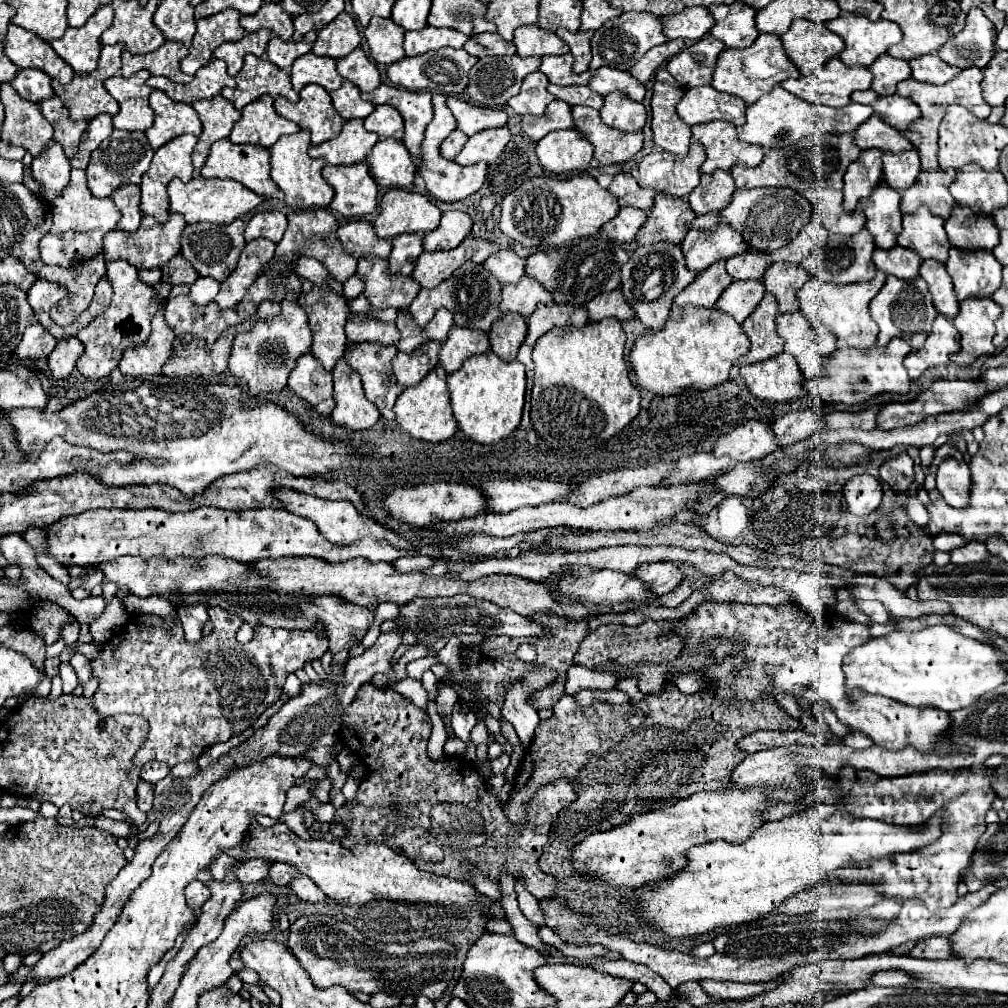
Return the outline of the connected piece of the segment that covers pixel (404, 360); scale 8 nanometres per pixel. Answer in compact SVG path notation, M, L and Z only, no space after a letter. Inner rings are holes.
M427 342L427 344L421 344L411 354L397 352L397 356L393 358L393 374L397 378L397 384L401 388L419 384L425 378L425 374L431 368L435 368L439 350L441 350L439 342Z

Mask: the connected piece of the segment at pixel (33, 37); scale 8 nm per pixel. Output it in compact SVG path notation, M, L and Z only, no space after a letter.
M11 24L3 44L7 58L19 68L37 68L47 72L51 78L61 78L63 74L63 84L69 84L75 76L71 66L55 56L55 50L49 42L21 26Z

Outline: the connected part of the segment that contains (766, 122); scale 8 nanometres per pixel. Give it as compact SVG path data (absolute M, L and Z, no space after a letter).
M775 86L769 94L765 94L761 100L751 104L747 108L747 122L739 132L739 138L747 144L757 144L761 148L785 148L789 144L799 142L805 136L815 136L815 134L845 134L845 132L855 132L869 116L873 110L863 104L849 104L843 108L829 108L829 106L817 106L811 102L805 102L781 86Z

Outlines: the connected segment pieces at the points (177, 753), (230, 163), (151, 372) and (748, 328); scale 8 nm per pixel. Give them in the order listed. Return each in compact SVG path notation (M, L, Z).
M211 607L208 614L213 623L213 632L209 636L203 636L197 644L185 642L181 622L163 620L151 614L137 614L119 634L101 646L97 658L89 660L91 674L99 680L99 688L93 696L95 712L101 716L115 716L119 712L141 714L149 720L147 740L133 760L137 768L151 760L165 762L169 766L175 766L179 762L197 762L207 746L227 742L231 736L237 736L255 724L255 720L273 702L279 700L285 678L291 672L303 668L305 658L317 660L327 650L327 638L323 632L269 628L263 624L255 626L255 636L251 642L239 644L235 640L235 634L243 624L239 616L233 616L220 607Z
M229 138L217 140L211 146L209 158L201 168L201 176L203 178L225 178L227 176L227 178L233 178L233 180L241 182L243 186L247 186L255 194L271 198L275 192L279 192L279 188L273 184L273 180L269 176L269 168L271 168L269 158L271 158L269 150L265 150L261 146L239 146L239 144L233 144Z
M161 308L151 320L149 340L137 348L125 350L119 362L119 370L131 378L159 376L163 370L163 364L167 364L167 360L173 354L173 340L175 340L175 334L167 326L163 318L163 308Z
M765 294L755 312L743 322L743 330L747 338L751 340L751 348L745 356L737 360L739 366L763 362L767 358L773 358L783 352L783 338L777 334L775 318L777 318L777 300L775 296Z

